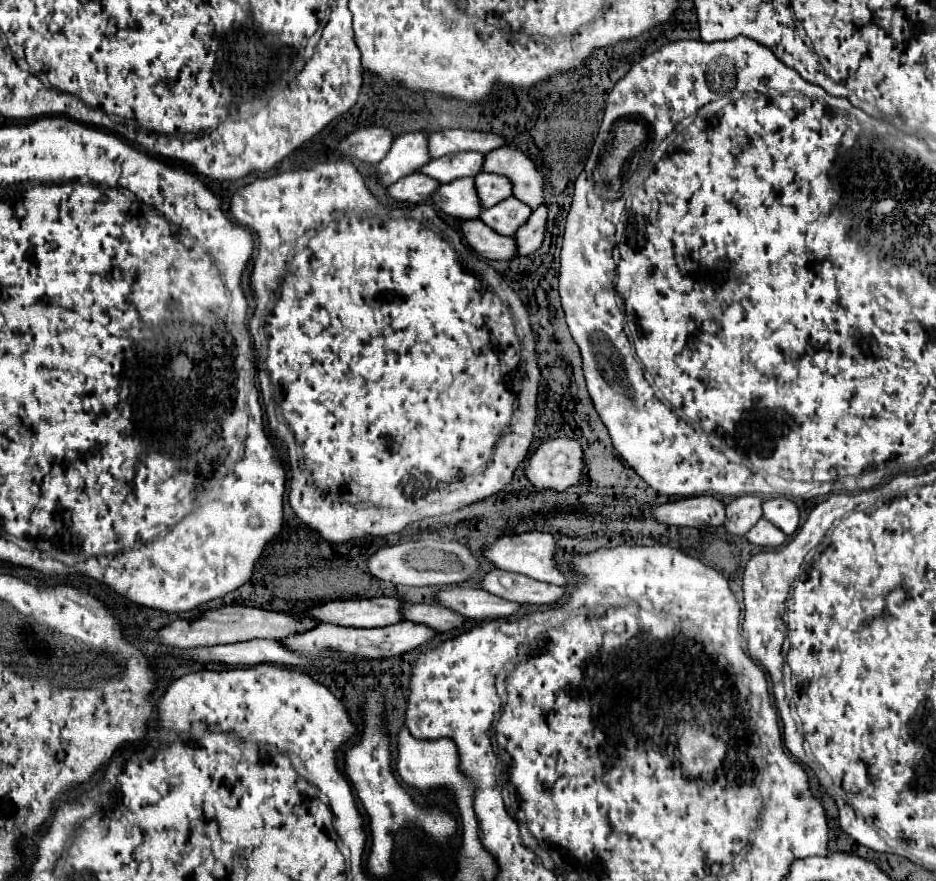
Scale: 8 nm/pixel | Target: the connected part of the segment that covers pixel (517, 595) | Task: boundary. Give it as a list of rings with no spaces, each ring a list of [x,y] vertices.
[[[499,568],[487,572],[481,578],[481,588],[505,600],[519,604],[535,604],[535,606],[555,606],[565,596],[565,588],[561,586],[539,582],[527,578],[525,574],[505,572]]]

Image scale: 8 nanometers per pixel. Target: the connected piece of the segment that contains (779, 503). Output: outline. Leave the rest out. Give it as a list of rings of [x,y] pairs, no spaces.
[[[779,496],[763,502],[763,518],[781,528],[787,536],[791,536],[799,526],[799,508],[793,500]]]

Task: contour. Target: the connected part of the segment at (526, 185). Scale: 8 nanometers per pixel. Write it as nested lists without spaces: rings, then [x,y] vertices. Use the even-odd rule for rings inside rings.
[[[503,146],[485,156],[485,172],[503,174],[513,182],[513,196],[533,210],[543,204],[545,178],[537,164],[519,148]]]

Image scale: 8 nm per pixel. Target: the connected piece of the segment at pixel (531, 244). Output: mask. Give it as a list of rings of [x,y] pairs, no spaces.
[[[539,206],[539,208],[531,214],[529,222],[527,222],[525,226],[521,226],[521,230],[517,230],[515,238],[517,238],[519,256],[533,254],[533,252],[543,244],[545,226],[547,226],[547,212],[549,212],[547,206]]]

